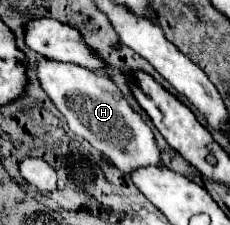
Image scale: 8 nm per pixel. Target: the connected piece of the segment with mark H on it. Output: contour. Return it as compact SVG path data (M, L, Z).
M42 58L38 64L38 78L44 92L66 118L68 128L76 136L88 140L126 178L130 178L132 170L138 170L142 166L162 166L160 148L150 126L138 112L132 110L112 78L90 72L76 64L64 64L46 58Z

